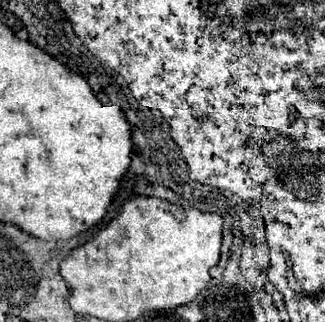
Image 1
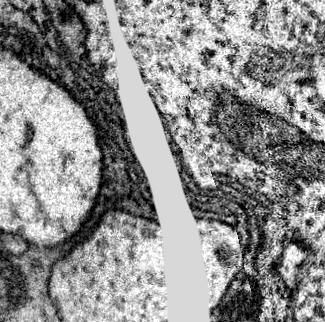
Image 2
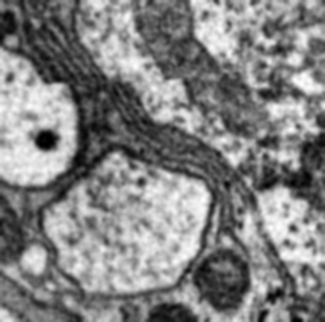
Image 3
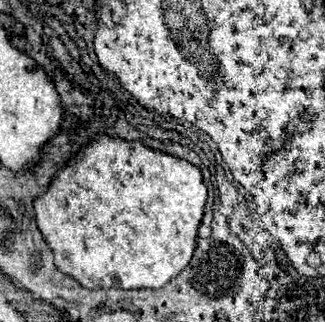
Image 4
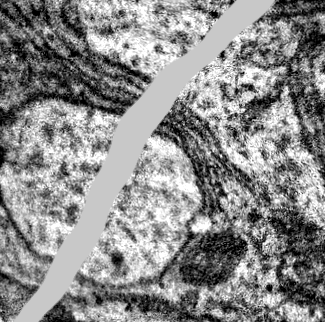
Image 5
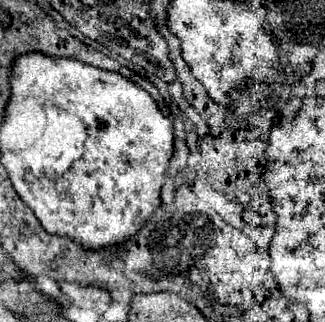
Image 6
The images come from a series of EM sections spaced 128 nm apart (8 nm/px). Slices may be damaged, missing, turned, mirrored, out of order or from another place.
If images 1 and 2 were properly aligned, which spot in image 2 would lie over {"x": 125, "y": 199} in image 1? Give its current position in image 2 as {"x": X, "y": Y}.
{"x": 109, "y": 226}

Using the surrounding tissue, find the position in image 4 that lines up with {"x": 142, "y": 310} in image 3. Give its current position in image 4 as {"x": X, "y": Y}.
{"x": 144, "y": 313}

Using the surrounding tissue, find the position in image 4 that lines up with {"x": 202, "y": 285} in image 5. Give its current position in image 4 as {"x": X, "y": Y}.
{"x": 200, "y": 289}

